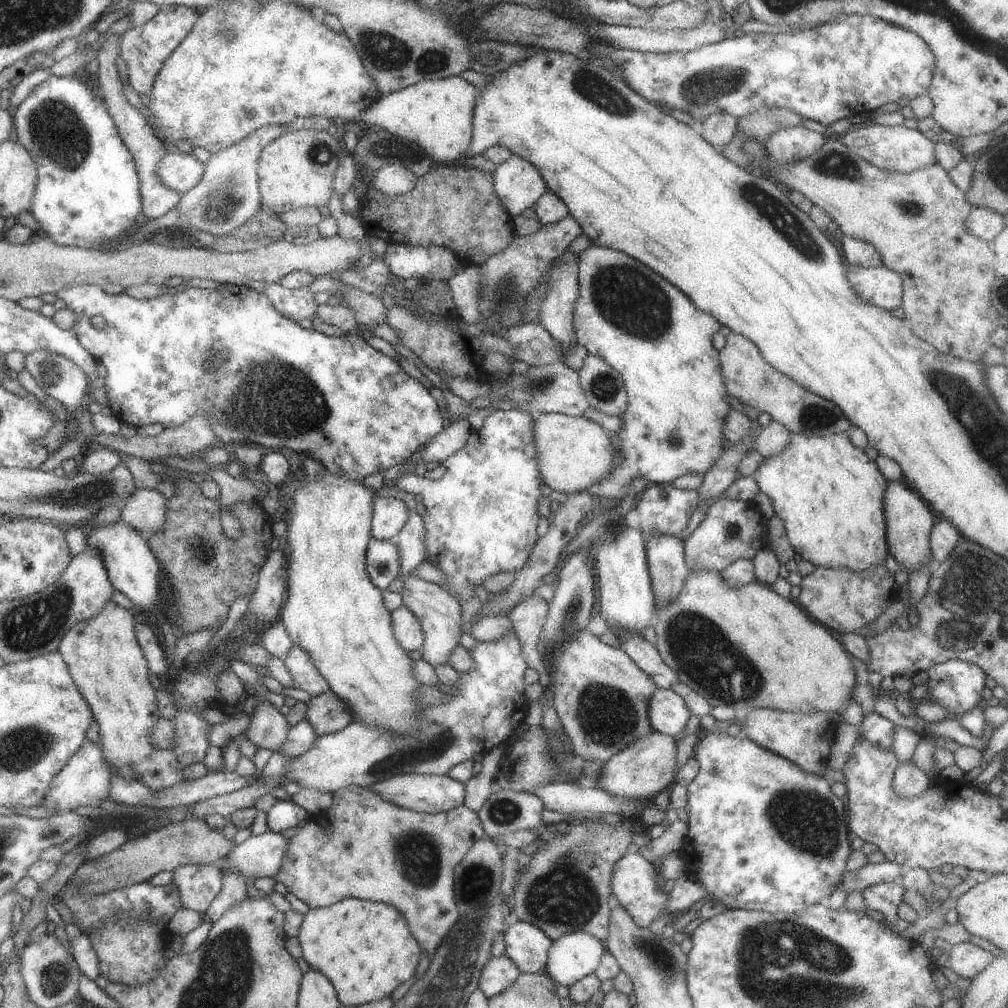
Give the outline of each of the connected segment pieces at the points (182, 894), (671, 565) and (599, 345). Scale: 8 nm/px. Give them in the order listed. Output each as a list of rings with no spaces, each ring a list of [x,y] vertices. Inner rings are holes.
[[[214,863],[176,866],[170,882],[177,889],[180,908],[202,916],[222,885],[220,872]]]
[[[643,535],[646,565],[654,601],[671,601],[685,582],[689,568],[684,563],[683,540],[675,535]]]
[[[591,244],[577,255],[576,261],[578,266],[576,270],[578,295],[572,308],[572,325],[574,335],[576,336],[576,344],[583,345],[587,349],[587,355],[599,357],[609,366],[612,366],[612,369],[619,372],[622,383],[624,384],[624,391],[626,392],[626,407],[619,416],[621,425],[615,433],[618,450],[621,454],[620,461],[601,482],[590,486],[585,491],[597,497],[610,497],[611,499],[620,500],[625,496],[627,490],[629,490],[629,482],[634,478],[644,478],[647,484],[667,484],[674,478],[686,475],[687,473],[695,473],[703,476],[709,470],[712,463],[719,458],[719,455],[724,449],[721,447],[721,438],[724,436],[722,433],[724,431],[724,420],[727,413],[733,410],[729,407],[729,402],[727,401],[728,394],[726,393],[726,388],[724,387],[720,373],[718,352],[711,346],[711,337],[718,331],[720,324],[710,314],[704,313],[697,307],[694,307],[692,302],[684,294],[681,294],[679,290],[675,290],[659,274],[651,272],[647,266],[641,266],[633,258],[625,256],[623,252],[615,252],[615,250],[608,249],[607,247]]]

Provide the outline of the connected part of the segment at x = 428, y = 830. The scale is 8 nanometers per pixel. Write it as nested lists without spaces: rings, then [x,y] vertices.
[[[349,785],[333,792],[330,808],[327,811],[311,816],[307,824],[301,826],[301,830],[287,839],[286,853],[279,865],[279,870],[272,878],[275,880],[275,883],[281,882],[287,892],[291,892],[297,900],[301,900],[309,909],[324,907],[347,897],[377,901],[394,906],[395,910],[398,910],[399,914],[404,918],[407,930],[414,936],[421,952],[425,952],[430,958],[460,917],[454,901],[452,870],[461,858],[463,858],[463,855],[470,849],[470,846],[483,836],[485,836],[484,830],[475,811],[467,808],[463,804],[440,813],[418,813],[417,811],[410,811],[401,808],[399,805],[395,806],[390,802],[384,801],[382,797],[373,794],[373,791],[370,791],[367,787]]]

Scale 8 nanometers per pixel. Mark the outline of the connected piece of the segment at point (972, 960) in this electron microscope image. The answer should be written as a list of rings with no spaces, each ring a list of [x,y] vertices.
[[[961,942],[952,945],[944,959],[957,977],[970,980],[989,965],[994,956],[970,942]]]

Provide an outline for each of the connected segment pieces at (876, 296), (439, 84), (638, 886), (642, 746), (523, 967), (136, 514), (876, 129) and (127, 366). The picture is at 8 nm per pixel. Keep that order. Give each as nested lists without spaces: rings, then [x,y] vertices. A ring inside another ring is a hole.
[[[845,261],[843,264],[848,283],[862,301],[886,311],[900,306],[902,282],[899,273],[882,264],[876,267],[850,265]]]
[[[457,75],[422,80],[377,98],[358,117],[363,127],[383,129],[415,144],[435,165],[456,164],[466,156],[472,137],[474,91],[471,83]]]
[[[631,843],[625,854],[615,861],[610,874],[610,891],[616,904],[623,907],[631,920],[640,927],[647,927],[660,916],[668,894],[661,890],[657,868],[638,853],[638,847]]]
[[[651,730],[604,762],[595,788],[623,798],[648,798],[651,803],[657,792],[667,791],[669,784],[674,782],[675,749],[675,738]]]
[[[514,921],[503,930],[505,956],[511,959],[521,973],[543,972],[551,939],[536,926],[523,921]]]
[[[134,489],[120,508],[119,522],[134,528],[146,541],[163,524],[165,501],[156,489]]]
[[[869,122],[852,127],[842,135],[843,146],[880,169],[908,173],[936,162],[934,144],[917,129],[908,129],[902,124],[889,126]]]
[[[221,283],[215,289],[187,286],[184,290],[178,290],[174,294],[163,293],[160,296],[146,299],[134,299],[125,295],[125,293],[110,295],[103,292],[101,287],[97,285],[77,285],[58,290],[54,295],[59,300],[63,300],[65,307],[75,315],[71,330],[75,333],[79,346],[82,346],[97,362],[105,367],[106,376],[104,377],[103,387],[109,410],[113,414],[111,416],[115,417],[117,421],[127,424],[131,431],[135,430],[136,427],[154,422],[158,422],[166,429],[180,425],[201,410],[203,413],[210,410],[215,438],[217,443],[223,447],[229,448],[231,442],[241,443],[241,440],[243,440],[243,442],[261,444],[265,448],[287,448],[287,450],[293,450],[297,454],[309,456],[309,458],[321,464],[329,473],[335,472],[335,475],[341,475],[346,479],[360,481],[368,474],[381,473],[391,466],[401,464],[415,450],[423,448],[443,428],[443,419],[446,415],[442,405],[429,395],[429,390],[425,389],[417,379],[409,377],[395,359],[373,349],[361,333],[343,333],[339,337],[334,337],[325,336],[314,329],[303,329],[295,321],[279,314],[267,297],[259,292],[259,288],[257,289],[254,285]],[[93,316],[103,318],[105,321],[103,328],[93,328],[88,322],[88,318],[93,318]],[[216,343],[226,354],[227,364],[225,364],[224,377],[219,377],[221,370],[210,370],[208,367],[213,354],[210,350],[214,348]]]

